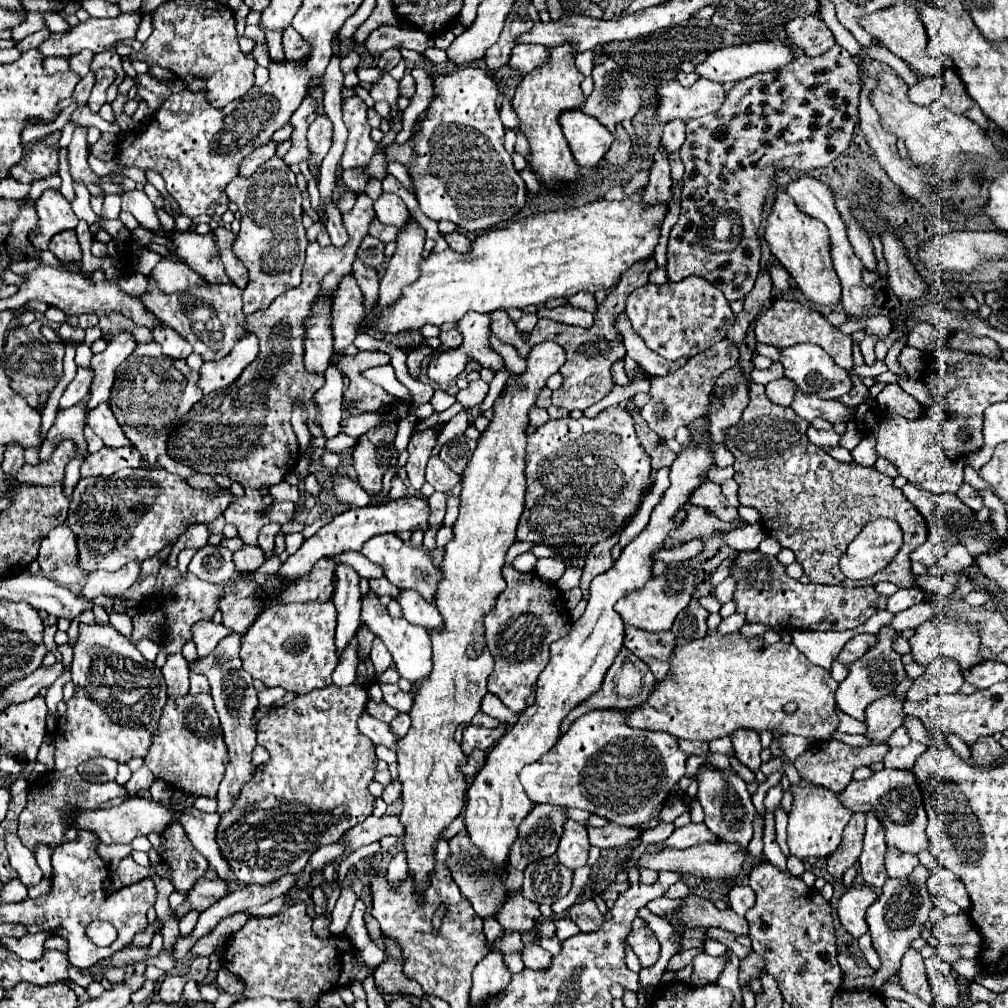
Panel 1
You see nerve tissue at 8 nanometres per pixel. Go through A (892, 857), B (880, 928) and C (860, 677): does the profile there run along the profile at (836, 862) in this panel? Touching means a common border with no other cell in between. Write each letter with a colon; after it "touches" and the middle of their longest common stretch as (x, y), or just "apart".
A: apart
B: apart
C: apart

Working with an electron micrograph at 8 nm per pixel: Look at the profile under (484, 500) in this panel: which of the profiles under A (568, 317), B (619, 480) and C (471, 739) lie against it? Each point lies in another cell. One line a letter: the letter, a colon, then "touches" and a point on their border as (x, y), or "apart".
A: apart
B: touches (525, 488)
C: touches (461, 749)

